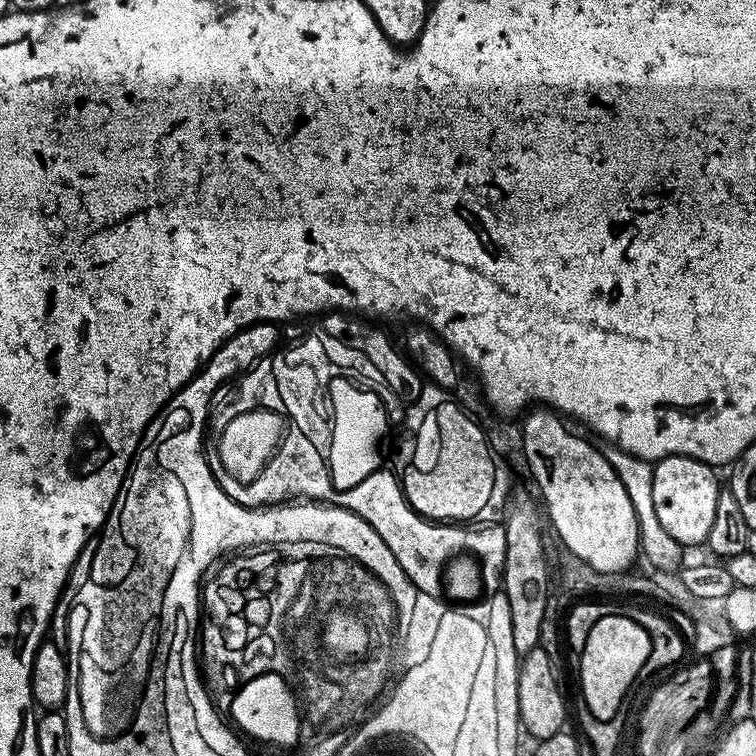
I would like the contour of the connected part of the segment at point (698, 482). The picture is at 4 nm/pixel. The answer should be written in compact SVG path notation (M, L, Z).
M667 456L655 461L653 467L654 511L666 533L680 545L703 545L714 522L714 509L718 507L718 494L722 484L716 481L717 469L690 456Z

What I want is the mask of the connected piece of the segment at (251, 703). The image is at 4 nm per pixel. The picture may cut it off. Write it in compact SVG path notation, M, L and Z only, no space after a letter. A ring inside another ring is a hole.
M261 671L252 680L245 679L233 698L231 723L251 732L257 744L267 745L268 736L284 748L296 748L301 739L302 708L293 685L277 672Z

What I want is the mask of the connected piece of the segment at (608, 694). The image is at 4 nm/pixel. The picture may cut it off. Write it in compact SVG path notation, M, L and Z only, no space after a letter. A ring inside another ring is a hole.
M613 616L600 620L596 632L588 636L588 652L578 653L580 662L580 692L582 704L591 705L592 714L604 716L609 722L616 720L624 695L640 676L644 663L651 661L651 635L634 620L626 616Z

